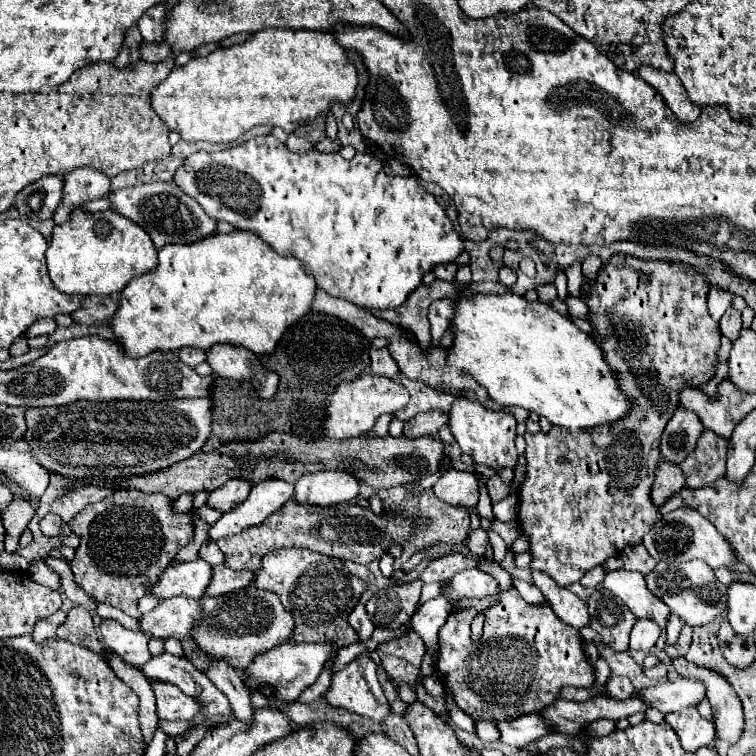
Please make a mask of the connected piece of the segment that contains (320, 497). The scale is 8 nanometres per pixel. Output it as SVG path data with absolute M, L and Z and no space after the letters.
M316 472L296 482L294 500L300 504L330 506L358 496L358 480L350 472Z

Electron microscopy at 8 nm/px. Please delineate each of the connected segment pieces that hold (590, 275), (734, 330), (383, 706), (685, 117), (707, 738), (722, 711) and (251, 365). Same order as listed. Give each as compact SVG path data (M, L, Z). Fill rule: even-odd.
M586 256L584 262L582 262L582 272L584 272L584 276L586 276L588 282L592 282L596 278L596 274L598 274L600 268L602 268L600 256Z
M728 308L728 312L720 320L720 330L722 330L722 336L736 340L742 330L742 314L736 308Z
M364 650L360 656L356 656L344 670L340 670L334 678L332 678L332 688L324 694L324 698L332 704L332 706L342 706L350 712L356 712L360 716L368 716L374 722L382 724L388 716L390 716L390 702L386 700L386 696L382 694L382 688L378 684L376 678L376 664L370 658L370 650Z
M642 66L640 68L640 78L646 80L652 88L662 95L668 110L680 120L680 122L694 122L700 116L700 108L696 108L696 104L692 104L688 100L688 94L684 90L684 86L680 86L680 78L676 78L674 74L668 72L660 72L654 70L650 66Z
M692 706L682 712L666 714L666 722L676 730L686 750L698 750L702 746L710 746L714 740L714 724L702 718L700 712Z
M676 658L674 668L682 678L698 680L704 684L706 698L714 712L716 736L728 740L730 744L736 742L742 732L742 704L736 692L732 692L728 680L724 680L724 676L720 676L718 672L688 662L686 658Z
M216 344L206 352L206 362L212 368L214 376L232 378L232 380L250 380L258 370L258 356L230 344Z

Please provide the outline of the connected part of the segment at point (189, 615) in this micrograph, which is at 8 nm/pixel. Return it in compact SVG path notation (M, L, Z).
M170 598L162 600L140 620L140 630L154 638L188 638L202 620L200 600Z

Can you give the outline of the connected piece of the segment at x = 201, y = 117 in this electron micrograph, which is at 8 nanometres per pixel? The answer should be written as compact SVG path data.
M266 28L244 44L220 48L208 56L192 58L184 66L176 66L170 76L152 90L150 102L170 132L178 132L186 142L234 142L246 130L262 124L294 132L300 124L310 122L322 110L328 110L332 102L350 102L354 98L356 84L356 68L348 62L344 48L338 46L332 34Z

